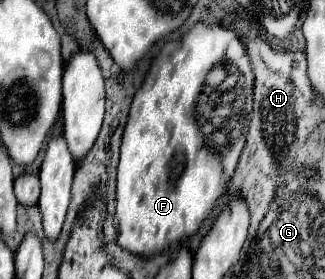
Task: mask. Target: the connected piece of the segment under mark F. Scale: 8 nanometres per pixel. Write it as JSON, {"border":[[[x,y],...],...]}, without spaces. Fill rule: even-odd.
{"border":[[[198,23],[194,25],[184,37],[182,37],[182,43],[180,47],[168,57],[168,61],[172,63],[172,71],[170,73],[160,73],[160,59],[154,61],[154,65],[150,67],[142,87],[136,91],[134,99],[132,99],[132,107],[130,107],[130,115],[128,115],[128,123],[126,123],[126,129],[124,129],[124,137],[122,137],[122,149],[120,149],[120,163],[118,163],[118,187],[116,187],[116,211],[114,211],[114,221],[116,221],[116,227],[118,227],[118,245],[128,249],[130,253],[134,255],[144,255],[144,257],[152,257],[152,255],[158,255],[162,253],[164,249],[168,249],[173,242],[179,242],[185,237],[194,235],[200,225],[206,221],[206,217],[212,213],[214,205],[216,205],[216,199],[224,193],[226,189],[226,183],[228,179],[232,179],[234,171],[236,171],[236,165],[238,165],[238,159],[240,159],[240,153],[244,149],[244,143],[246,143],[246,135],[244,131],[240,131],[240,135],[236,135],[236,139],[230,139],[230,119],[232,115],[240,115],[240,119],[244,119],[244,107],[252,107],[252,89],[254,89],[254,73],[252,73],[252,67],[250,67],[250,59],[248,59],[248,53],[244,49],[244,45],[240,43],[240,39],[234,35],[234,31],[228,31],[224,27],[218,27],[218,25],[204,25],[204,23]],[[232,43],[232,75],[236,75],[236,79],[240,79],[240,87],[244,87],[244,91],[240,91],[240,87],[236,87],[236,79],[228,79],[228,71],[224,71],[224,67],[214,67],[214,65],[220,65],[226,61],[226,53],[228,53],[228,47]],[[196,121],[198,125],[202,127],[202,133],[204,133],[204,139],[206,141],[224,141],[224,139],[230,139],[230,141],[224,141],[228,143],[228,147],[214,147],[214,153],[212,153],[212,143],[200,143],[200,147],[196,147],[196,151],[192,151],[192,155],[184,155],[184,139],[188,139],[188,131],[192,131],[192,127],[196,127]]]}

